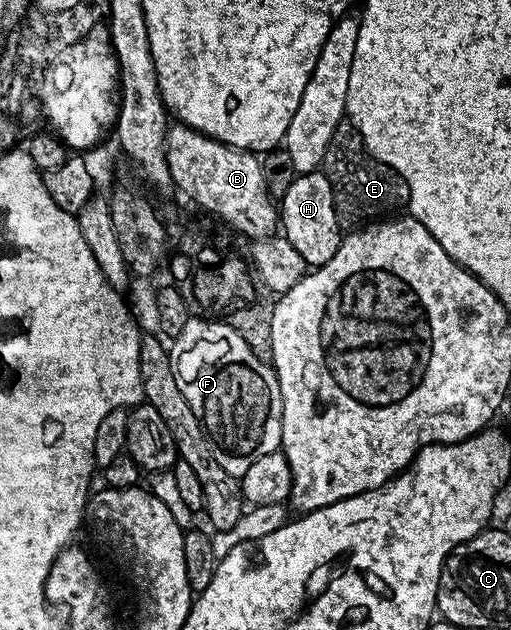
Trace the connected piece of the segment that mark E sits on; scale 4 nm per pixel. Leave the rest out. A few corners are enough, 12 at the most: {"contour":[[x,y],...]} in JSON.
{"contour":[[344,121],[321,170],[338,225],[357,229],[407,206],[410,186]]}

